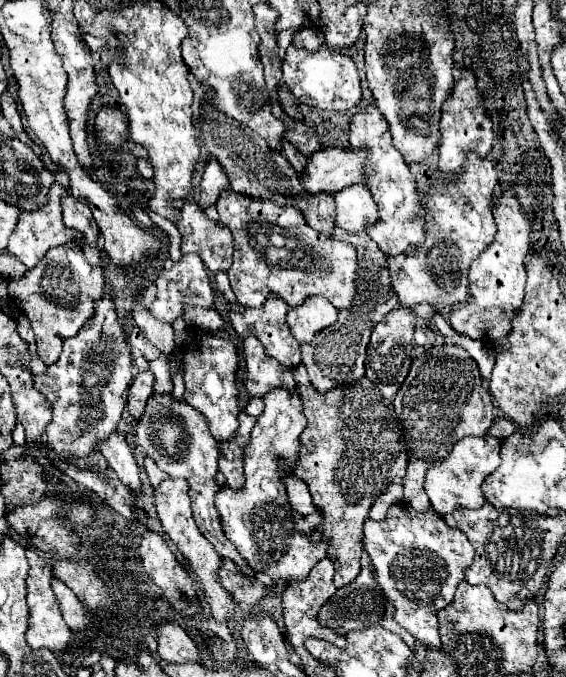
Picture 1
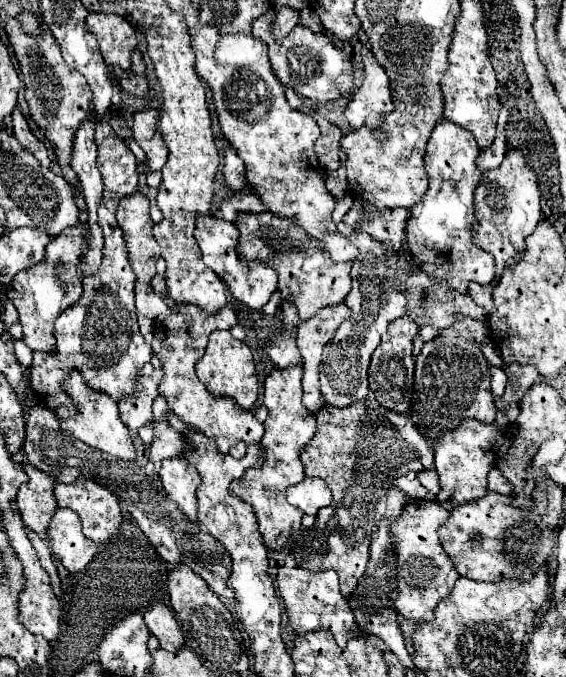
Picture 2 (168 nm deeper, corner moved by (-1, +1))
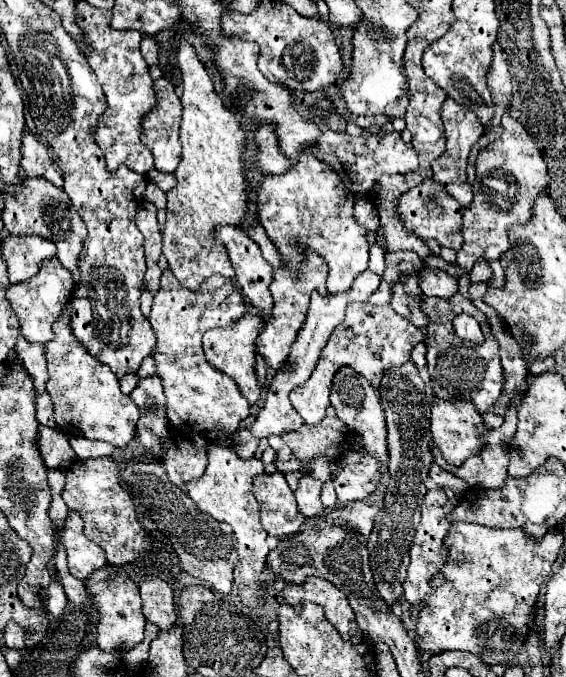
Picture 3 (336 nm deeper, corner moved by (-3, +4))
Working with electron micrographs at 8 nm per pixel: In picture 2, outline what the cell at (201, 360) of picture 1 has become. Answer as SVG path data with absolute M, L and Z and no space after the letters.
M214 331L210 333L210 341L206 353L196 363L198 379L214 393L232 397L240 407L254 407L258 399L258 379L256 367L252 359L252 351L244 341L238 341L230 335L230 331Z

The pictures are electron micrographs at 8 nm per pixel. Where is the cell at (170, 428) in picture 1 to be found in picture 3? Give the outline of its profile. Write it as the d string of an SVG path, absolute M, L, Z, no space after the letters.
M210 444L206 472L202 474L202 478L188 484L188 496L204 514L210 514L212 518L232 526L238 538L238 564L234 568L234 582L238 586L242 602L250 606L264 606L264 602L270 596L268 590L264 588L264 582L260 580L260 574L266 568L266 556L270 550L266 544L266 530L260 524L258 502L250 490L254 476L262 472L264 472L262 460L258 458L242 460L236 456L236 452L230 446Z

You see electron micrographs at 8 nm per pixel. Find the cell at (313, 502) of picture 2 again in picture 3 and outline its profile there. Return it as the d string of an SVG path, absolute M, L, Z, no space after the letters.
M302 474L298 488L294 490L296 502L298 502L298 510L306 516L306 518L314 518L324 514L324 504L320 500L320 492L322 492L322 480L310 476L310 474Z

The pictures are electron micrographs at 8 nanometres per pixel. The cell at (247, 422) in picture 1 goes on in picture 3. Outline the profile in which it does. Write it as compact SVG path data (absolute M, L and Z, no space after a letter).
M170 270L160 276L160 290L154 294L150 312L150 324L156 328L156 348L152 352L156 360L156 374L164 380L166 416L178 430L188 426L202 426L206 430L218 430L234 434L240 422L250 416L250 404L238 390L236 382L224 372L208 366L202 352L202 334L214 326L230 326L246 314L246 302L232 280L224 276L212 276L196 294L184 290Z

